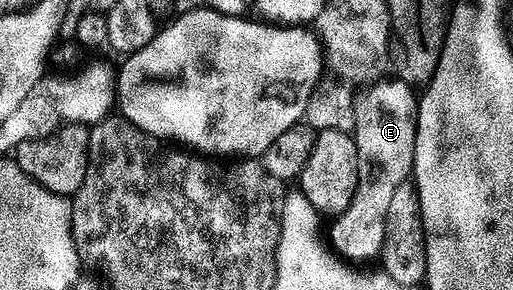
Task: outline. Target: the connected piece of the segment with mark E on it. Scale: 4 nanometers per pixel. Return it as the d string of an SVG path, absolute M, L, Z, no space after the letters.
M384 79L376 81L358 98L355 108L355 128L353 136L357 147L357 187L353 199L345 212L338 214L331 225L329 245L340 258L351 261L367 261L370 257L378 258L383 251L385 239L385 211L389 211L391 196L397 187L408 184L412 176L413 155L415 154L415 111L417 93L406 80Z

